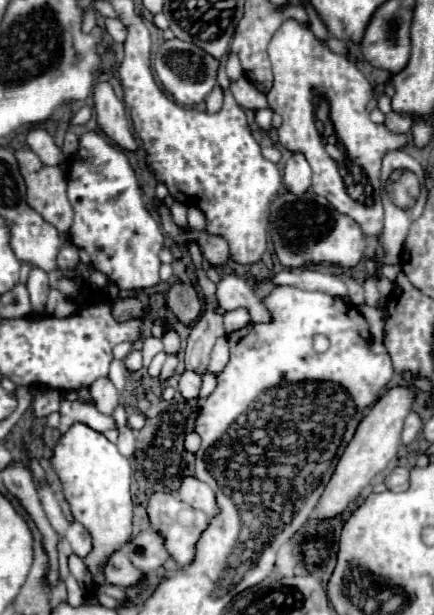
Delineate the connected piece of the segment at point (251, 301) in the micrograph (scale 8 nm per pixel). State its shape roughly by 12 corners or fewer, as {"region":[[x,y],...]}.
{"region":[[236,274],[216,284],[224,310],[246,306],[252,322],[268,322],[270,314],[250,286]]}

